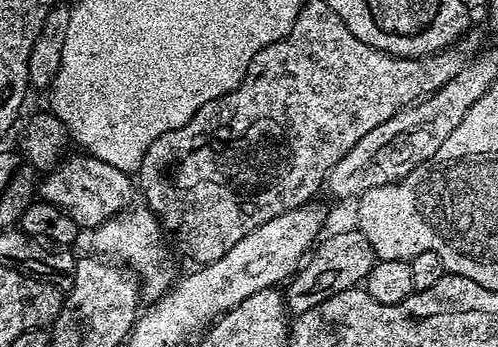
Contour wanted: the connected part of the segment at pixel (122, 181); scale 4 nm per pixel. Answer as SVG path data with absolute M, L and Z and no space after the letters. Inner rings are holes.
M70 153L62 157L57 165L40 179L39 194L44 201L71 216L78 228L96 228L102 226L108 218L114 218L122 210L129 209L134 201L135 182L125 175L128 173L122 167L107 164L104 158L96 157L92 153L80 153Z

